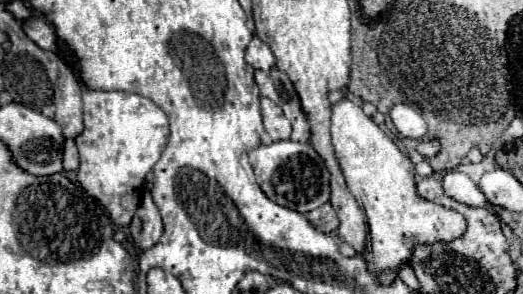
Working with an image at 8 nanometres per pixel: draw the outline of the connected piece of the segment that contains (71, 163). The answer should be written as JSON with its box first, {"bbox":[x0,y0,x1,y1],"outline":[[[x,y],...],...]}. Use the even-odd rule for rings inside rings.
{"bbox":[63,139,79,171],"outline":[[[73,139],[65,141],[65,153],[63,153],[63,167],[65,171],[75,171],[79,167],[79,155],[77,155],[77,145]]]}

